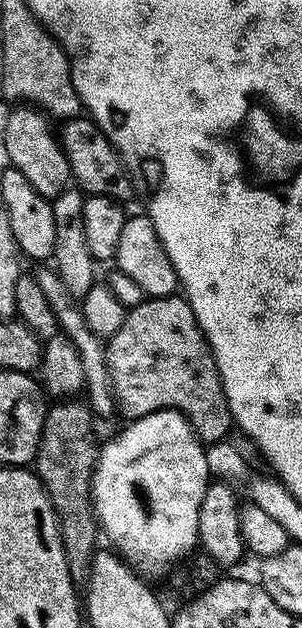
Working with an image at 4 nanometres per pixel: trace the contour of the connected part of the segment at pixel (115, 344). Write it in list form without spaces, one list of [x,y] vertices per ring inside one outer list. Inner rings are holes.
[[[182,296],[147,299],[143,305],[130,310],[125,327],[121,327],[107,345],[107,362],[111,368],[111,379],[115,382],[118,408],[132,422],[155,412],[175,410],[187,417],[188,423],[207,447],[224,444],[230,438],[227,436],[231,429],[236,428],[235,416],[231,414],[229,399],[207,336],[197,323],[197,315],[193,315],[193,307]]]

